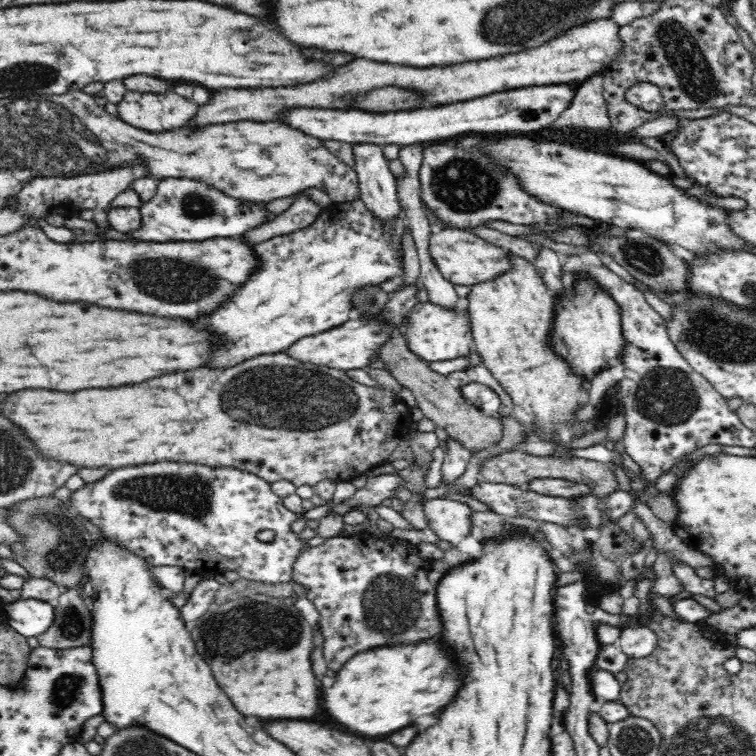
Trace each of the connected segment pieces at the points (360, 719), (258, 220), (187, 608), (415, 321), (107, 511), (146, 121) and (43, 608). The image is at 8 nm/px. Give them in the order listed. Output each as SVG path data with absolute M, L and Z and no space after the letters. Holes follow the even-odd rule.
M437 637L417 645L373 648L352 656L344 668L336 672L334 684L322 690L322 708L336 724L342 724L342 730L346 732L356 732L360 736L382 736L410 726L420 716L442 710L452 702L452 696L456 696L460 678L458 666Z
M167 178L158 181L155 197L149 203L140 207L141 227L137 231L129 232L129 236L150 242L172 241L203 241L216 237L240 237L250 228L260 226L266 218L272 217L266 212L264 203L248 204L248 201L232 200L216 187L210 187L200 181L190 179Z
M216 578L200 580L187 598L186 604L179 610L186 626L192 621L197 621L208 610L220 585Z
M430 301L418 303L404 320L404 340L408 349L426 363L468 357L472 344L472 331L468 325L465 305L462 309L448 310Z
M160 462L160 464L146 464L146 466L132 466L132 468L118 468L110 474L106 474L102 480L98 482L86 483L82 488L71 493L70 500L63 502L60 500L60 507L68 509L72 515L76 515L79 520L86 518L94 524L96 528L100 528L104 537L108 537L110 541L118 543L120 547L128 549L130 553L138 557L144 558L148 566L178 566L183 569L198 570L198 560L204 564L204 570L234 570L238 572L242 578L246 580L255 580L263 583L291 583L292 581L292 566L295 563L298 555L304 551L306 541L298 538L290 529L290 524L296 520L296 513L284 507L283 499L278 498L271 490L271 484L260 477L246 472L236 470L235 468L208 468L208 466L200 466L200 464L180 464L180 462ZM262 530L274 530L276 537L272 542L263 542L258 539L258 533Z
M128 91L117 104L118 118L148 132L166 132L186 126L198 106L174 92L150 94Z
M18 599L5 605L8 626L26 638L37 638L47 632L54 616L54 607L41 600Z

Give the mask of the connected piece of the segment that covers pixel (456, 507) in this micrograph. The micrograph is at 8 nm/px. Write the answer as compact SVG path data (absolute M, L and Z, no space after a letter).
M434 498L434 500L426 501L423 507L427 526L436 534L438 540L446 540L453 547L456 547L465 536L470 534L470 521L468 521L468 518L470 518L471 508L468 505L442 500L442 498Z

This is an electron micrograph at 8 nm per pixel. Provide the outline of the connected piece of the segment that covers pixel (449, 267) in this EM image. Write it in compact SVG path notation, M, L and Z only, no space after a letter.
M434 229L428 236L428 253L440 274L452 284L460 286L470 287L484 280L492 280L494 276L508 272L510 268L506 250L462 229Z

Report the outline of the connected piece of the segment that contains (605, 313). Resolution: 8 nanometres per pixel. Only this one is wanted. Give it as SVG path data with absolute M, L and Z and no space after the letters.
M563 272L563 278L569 281L568 290L564 290L560 296L552 296L555 304L550 345L553 352L569 365L573 374L590 388L593 375L608 371L612 361L618 361L620 365L624 360L626 339L623 335L621 308L614 297L587 274Z

